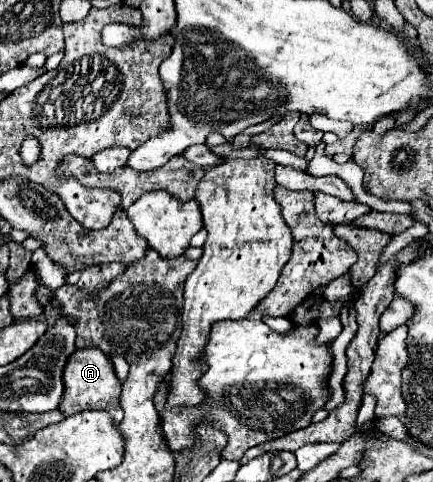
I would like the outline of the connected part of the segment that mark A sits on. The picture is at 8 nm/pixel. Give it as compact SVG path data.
M82 348L68 358L66 370L64 370L64 396L60 410L66 416L72 416L74 412L80 410L106 410L112 414L114 422L120 424L124 414L120 408L120 392L122 392L122 382L116 378L112 360L100 350L100 348Z

